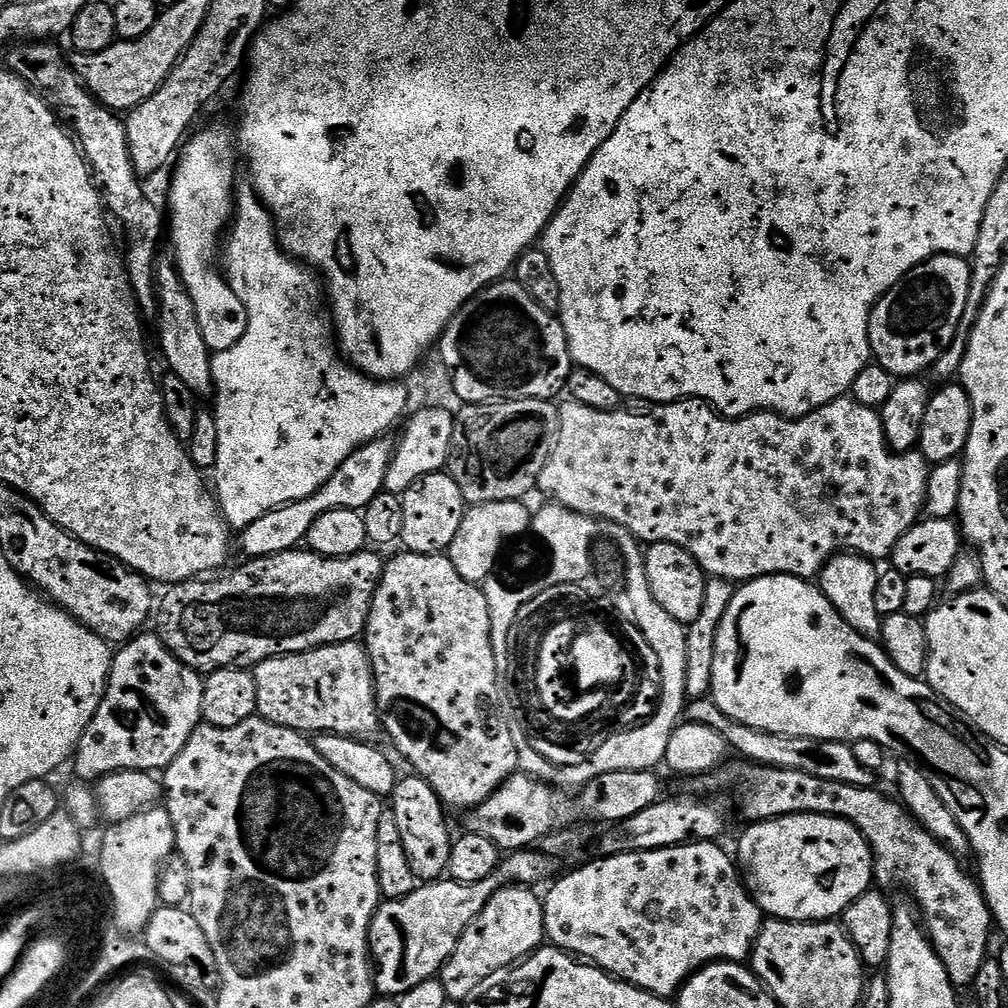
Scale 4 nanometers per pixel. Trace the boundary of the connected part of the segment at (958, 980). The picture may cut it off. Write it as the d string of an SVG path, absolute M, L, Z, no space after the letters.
M763 766L744 767L748 768L744 768L740 772L740 808L744 811L745 821L755 822L758 820L772 820L776 816L797 816L803 812L817 812L820 816L841 816L843 820L850 821L850 823L852 823L866 838L866 842L872 851L872 875L874 877L875 887L880 890L889 890L888 888L905 888L905 890L913 896L911 899L914 901L915 907L920 913L924 931L928 933L929 942L932 944L938 958L942 962L942 966L946 968L946 974L950 974L950 978L957 989L964 990L972 985L974 978L978 974L978 970L983 966L986 957L989 955L988 939L991 938L992 932L994 933L994 921L992 919L992 911L988 909L988 903L984 897L983 888L981 888L979 883L974 879L973 873L971 876L971 874L960 865L963 864L961 857L957 856L955 852L951 852L945 844L940 844L935 840L934 837L932 837L929 832L909 814L907 808L900 803L899 799L893 798L891 795L889 795L890 797L883 796L882 793L876 792L877 789L875 787L859 788L858 786L846 786L842 782L826 782L822 778L814 778L810 774L802 774L798 770L782 770L781 768L765 768Z

